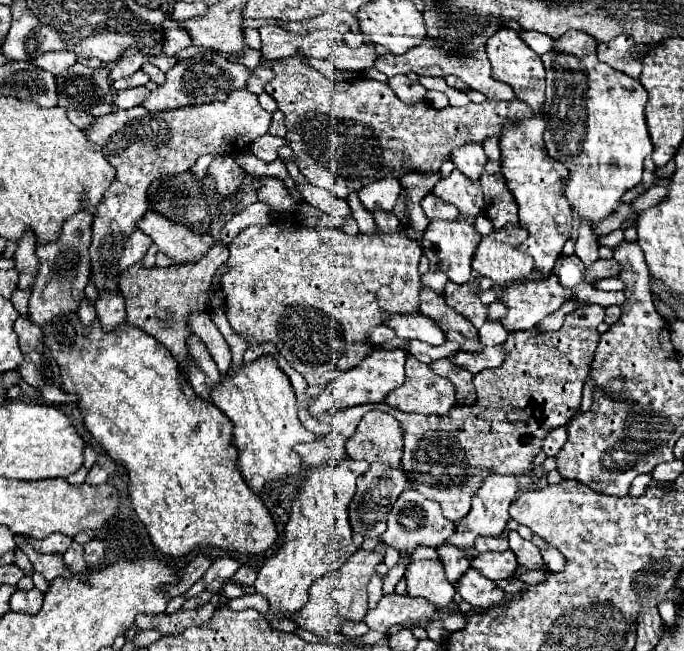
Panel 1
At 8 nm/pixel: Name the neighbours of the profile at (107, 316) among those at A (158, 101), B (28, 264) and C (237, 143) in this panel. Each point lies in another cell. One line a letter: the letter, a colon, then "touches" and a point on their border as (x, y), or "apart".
A: apart
B: apart
C: touches (108, 290)

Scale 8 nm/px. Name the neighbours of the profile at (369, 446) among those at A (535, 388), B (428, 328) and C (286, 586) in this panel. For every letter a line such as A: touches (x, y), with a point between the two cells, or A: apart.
A: touches (395, 419)
B: apart
C: touches (359, 460)

